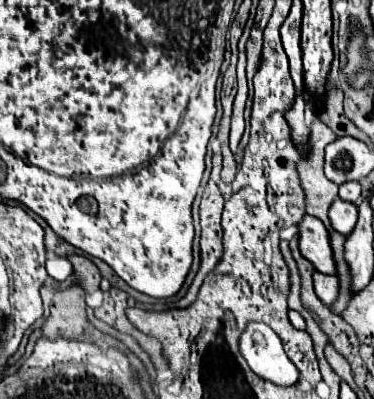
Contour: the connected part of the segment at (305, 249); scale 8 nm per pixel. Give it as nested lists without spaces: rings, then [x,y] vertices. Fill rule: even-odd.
[[[305,215],[303,221],[299,223],[299,249],[305,259],[309,259],[317,271],[321,273],[337,273],[335,259],[333,259],[333,249],[331,249],[331,239],[327,227],[311,215]]]

